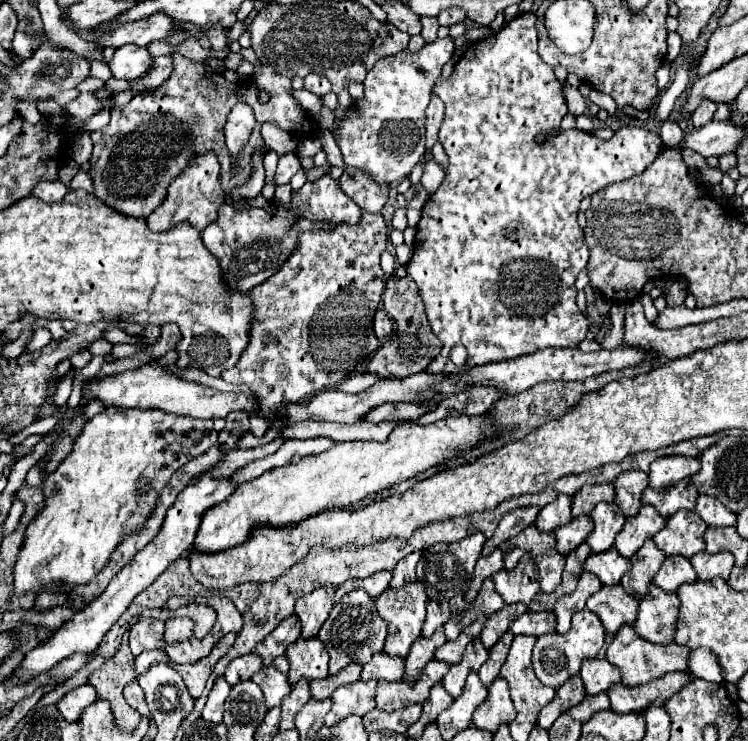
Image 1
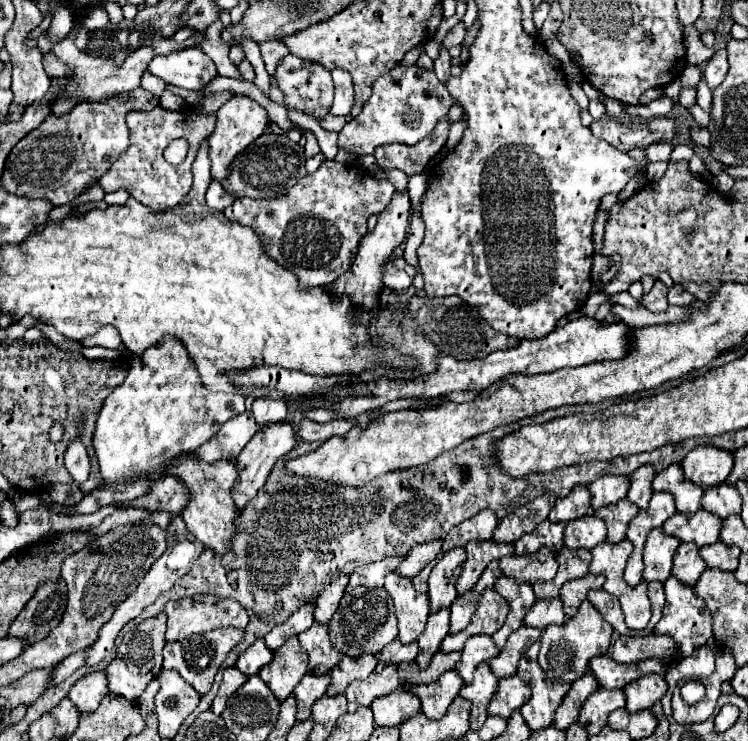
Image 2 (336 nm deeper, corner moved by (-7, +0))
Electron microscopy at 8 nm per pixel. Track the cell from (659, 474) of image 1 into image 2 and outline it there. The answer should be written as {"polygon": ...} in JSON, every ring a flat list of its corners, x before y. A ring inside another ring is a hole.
{"polygon":[[698,446,682,460,682,468,688,480,706,490,726,482,732,470,732,452,716,446]]}

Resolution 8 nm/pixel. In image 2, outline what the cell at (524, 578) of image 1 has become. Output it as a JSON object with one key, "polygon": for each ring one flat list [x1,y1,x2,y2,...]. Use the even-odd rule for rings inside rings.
{"polygon":[[540,548,528,556,508,556,500,558,500,570,506,576,512,576,520,582,536,582,536,580,550,580,554,578,558,564,554,554,548,548]]}

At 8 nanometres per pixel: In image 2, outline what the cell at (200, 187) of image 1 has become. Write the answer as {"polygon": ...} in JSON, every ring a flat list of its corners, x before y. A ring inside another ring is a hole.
{"polygon":[[234,94,226,104,216,112,216,130,210,134,210,160,212,160,212,180,222,180,230,174,230,164,248,144,252,144,258,136,262,136,268,128,266,110,256,104,252,98,244,94]]}

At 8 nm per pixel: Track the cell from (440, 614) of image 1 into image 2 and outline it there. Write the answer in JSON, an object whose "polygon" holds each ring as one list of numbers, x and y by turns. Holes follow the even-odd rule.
{"polygon":[[454,548,442,556,442,560,432,568,428,580,428,598,430,598,430,612,438,612,440,608,448,608,454,598,458,596,454,588,454,570,462,566,466,560,464,548]]}

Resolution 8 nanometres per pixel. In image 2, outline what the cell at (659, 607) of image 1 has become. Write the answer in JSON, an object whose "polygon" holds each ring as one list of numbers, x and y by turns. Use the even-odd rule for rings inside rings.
{"polygon":[[670,576,664,582,664,594,666,594,666,606,664,606,664,614,660,618,660,622,656,624,656,634,668,634,674,638,678,654,680,656,690,656,696,648,704,646,710,638,712,638,712,616,704,604,704,600,700,600,694,590,690,586,680,584,674,576]]}

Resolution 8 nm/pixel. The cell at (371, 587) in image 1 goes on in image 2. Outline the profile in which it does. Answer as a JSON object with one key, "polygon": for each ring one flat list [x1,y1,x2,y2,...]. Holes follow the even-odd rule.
{"polygon":[[390,556,366,566,356,568,350,574,350,582,348,582,348,590,356,588,356,586,364,586,364,588,380,588,384,586,384,576,392,570,396,570,396,566,402,562,400,556]]}

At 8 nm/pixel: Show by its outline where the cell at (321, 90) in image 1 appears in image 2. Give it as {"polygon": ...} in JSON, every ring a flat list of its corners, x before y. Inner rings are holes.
{"polygon":[[288,54,286,58,282,58,278,62,278,68,274,72,274,78,278,82,278,88,284,94,284,106,286,110,298,110,304,112,316,120,322,120,332,106,332,96,334,96,334,84,332,84,332,76,330,72,316,62,310,60,302,60,294,54]]}

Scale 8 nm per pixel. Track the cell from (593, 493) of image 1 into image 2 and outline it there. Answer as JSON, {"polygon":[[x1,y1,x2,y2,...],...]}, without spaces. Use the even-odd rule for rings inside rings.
{"polygon":[[600,476,596,478,588,490,592,494,592,508,598,510,602,506,612,506,618,500,626,498,630,488,630,480,626,476]]}

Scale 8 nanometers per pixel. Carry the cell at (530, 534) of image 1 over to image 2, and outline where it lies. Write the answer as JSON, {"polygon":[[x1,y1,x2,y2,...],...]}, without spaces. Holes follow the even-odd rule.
{"polygon":[[544,520,540,526,534,528,534,532,522,536,514,548,516,554,534,554,538,548,546,546,550,552,560,552,564,546,564,522,550,522]]}

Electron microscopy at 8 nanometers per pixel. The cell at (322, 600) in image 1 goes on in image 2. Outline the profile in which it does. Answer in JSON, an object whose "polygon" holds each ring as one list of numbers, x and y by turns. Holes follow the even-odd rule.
{"polygon":[[342,574,338,576,332,584,328,584,324,588,324,592,316,598,316,610,314,610,314,618,320,622,320,624,328,624,332,614,336,612,338,604,340,604,340,598,344,594,344,588,348,584,348,576]]}

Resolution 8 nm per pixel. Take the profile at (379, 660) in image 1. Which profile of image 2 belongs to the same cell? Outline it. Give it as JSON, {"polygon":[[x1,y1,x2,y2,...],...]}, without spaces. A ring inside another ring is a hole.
{"polygon":[[394,640,392,644,388,644,386,648,380,650,380,654,376,654,378,658,378,666,376,670,380,672,384,666,388,664,400,664,400,662,414,662,418,654,418,644,402,644,400,640]]}

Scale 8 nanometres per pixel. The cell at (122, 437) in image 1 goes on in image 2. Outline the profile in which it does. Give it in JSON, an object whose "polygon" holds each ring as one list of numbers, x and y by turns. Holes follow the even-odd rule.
{"polygon":[[166,334,160,344,150,346,142,354,134,354,130,362,130,370,120,386,116,386,110,396,104,400,104,406,100,410,98,422,96,422,96,436,94,436,94,450,100,462,100,474,102,478,114,482,122,478,132,478,144,472,150,472,154,468,162,468,168,460,184,454,194,452,198,446,208,442,222,424,226,424,230,418,242,414,244,408,244,396,240,394,212,394,202,386,202,380,196,372,194,362,190,360,186,348,176,336]]}

